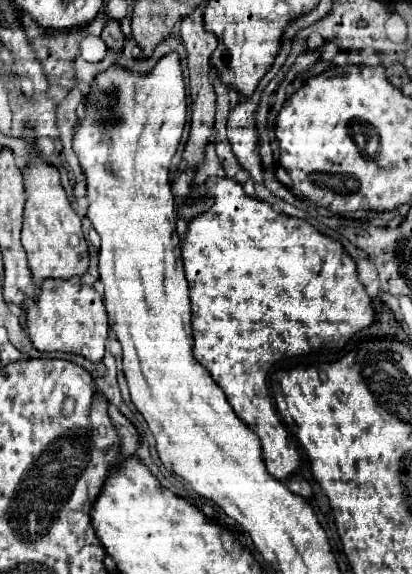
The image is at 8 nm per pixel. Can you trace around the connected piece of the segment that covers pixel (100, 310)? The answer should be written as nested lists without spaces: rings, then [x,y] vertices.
[[[46,279],[36,297],[24,299],[26,325],[24,333],[38,351],[68,351],[94,363],[104,357],[108,337],[108,315],[102,297],[90,285],[74,285],[66,279]]]

